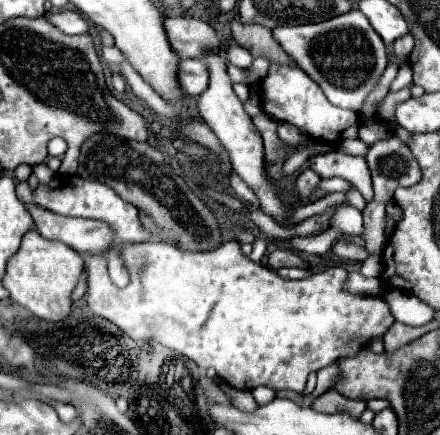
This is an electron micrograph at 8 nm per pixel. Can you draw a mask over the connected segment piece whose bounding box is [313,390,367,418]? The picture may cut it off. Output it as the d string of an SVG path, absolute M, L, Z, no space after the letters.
M327 390L325 394L321 394L319 398L315 398L313 408L317 412L325 412L325 414L337 414L337 412L349 412L351 416L361 416L361 412L367 408L365 400L351 400L341 396L335 390Z

